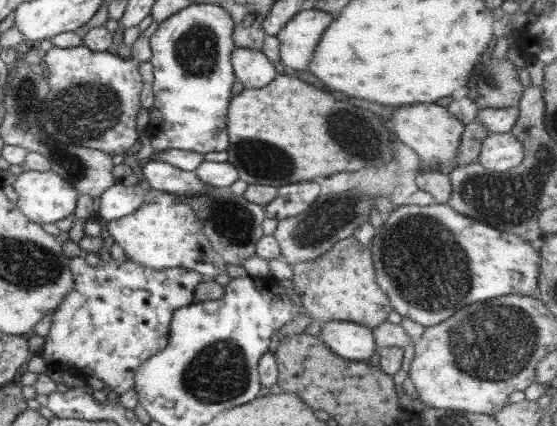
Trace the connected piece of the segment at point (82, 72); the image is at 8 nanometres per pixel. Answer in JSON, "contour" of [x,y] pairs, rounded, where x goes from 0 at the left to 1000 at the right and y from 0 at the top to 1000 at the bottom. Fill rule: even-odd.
{"contour":[[[273,52],[248,85],[228,143],[194,120],[162,120],[151,108],[92,110],[75,146],[90,209],[72,254],[70,293],[81,315],[110,338],[176,352],[197,371],[223,364],[246,331],[242,277],[253,256],[248,225],[257,200],[248,148],[268,143],[269,85],[282,61]]]}

